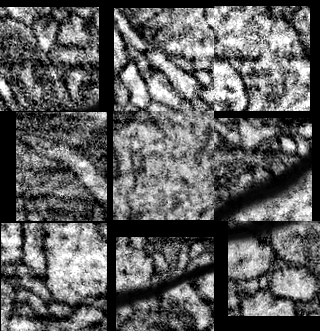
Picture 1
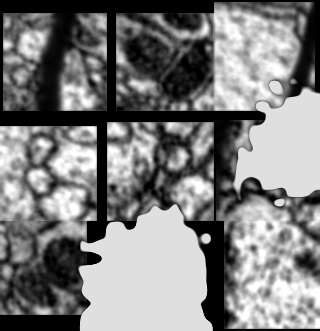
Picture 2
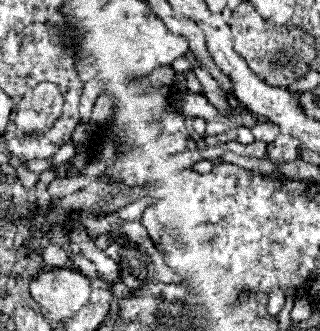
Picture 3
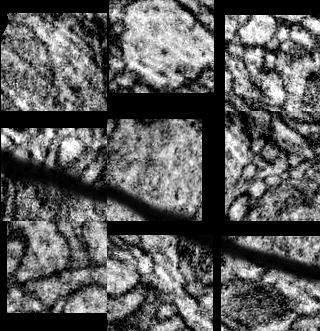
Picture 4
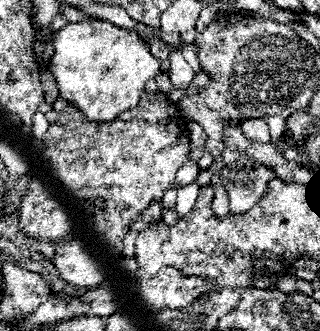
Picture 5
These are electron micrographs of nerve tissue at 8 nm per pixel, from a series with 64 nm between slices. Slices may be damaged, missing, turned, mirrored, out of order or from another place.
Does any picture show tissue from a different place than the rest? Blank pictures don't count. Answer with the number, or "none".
2

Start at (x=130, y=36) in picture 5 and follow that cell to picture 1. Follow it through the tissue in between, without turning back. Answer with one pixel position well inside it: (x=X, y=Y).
(x=82, y=262)

